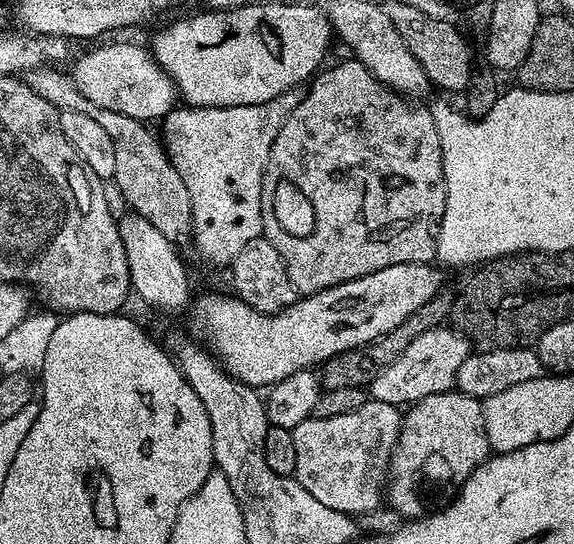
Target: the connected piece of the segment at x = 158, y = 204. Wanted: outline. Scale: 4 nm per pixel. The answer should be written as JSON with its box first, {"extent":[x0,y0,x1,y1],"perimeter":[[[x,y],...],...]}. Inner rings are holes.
{"extent":[25,67,193,247],"perimeter":[[[49,67],[32,69],[26,74],[25,82],[41,99],[53,103],[53,107],[60,113],[65,111],[85,111],[109,134],[113,142],[113,152],[117,162],[117,171],[113,178],[113,185],[119,188],[119,193],[128,201],[134,212],[140,213],[165,239],[169,239],[176,247],[183,247],[187,240],[192,240],[193,226],[191,223],[191,200],[189,187],[181,179],[177,167],[167,156],[162,140],[159,141],[150,133],[148,126],[137,119],[129,119],[129,115],[120,115],[117,111],[105,111],[105,107],[97,107],[81,91],[75,89],[75,83],[66,72],[58,68]]]}

